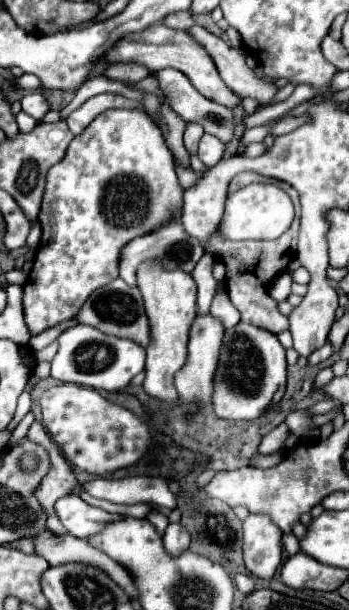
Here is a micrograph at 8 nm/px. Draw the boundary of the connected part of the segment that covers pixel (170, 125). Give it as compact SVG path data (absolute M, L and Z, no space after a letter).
M162 106L162 120L164 124L160 124L162 132L164 132L164 138L172 150L172 154L176 156L176 160L182 164L182 166L190 166L190 160L188 160L188 152L182 144L182 134L184 134L184 120L180 120L180 116L176 116L176 112L172 112L172 108L168 106Z

